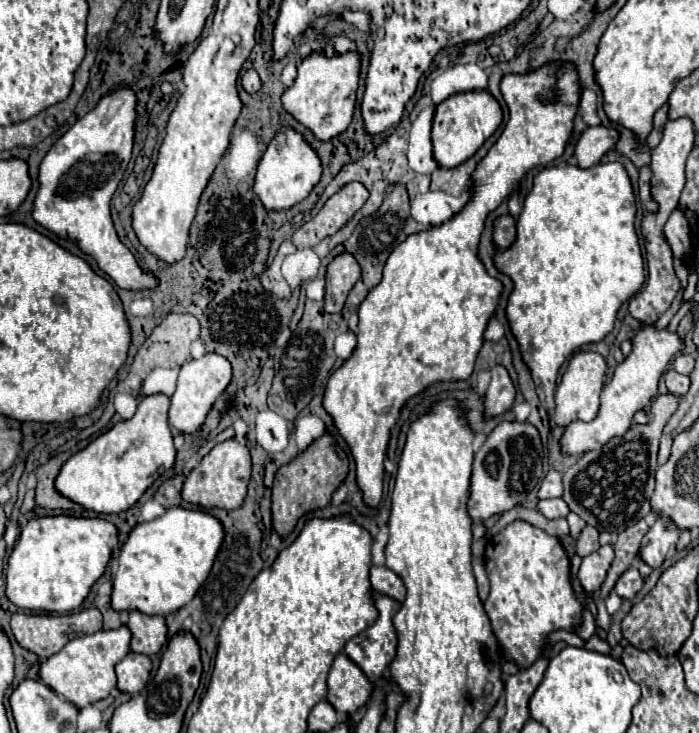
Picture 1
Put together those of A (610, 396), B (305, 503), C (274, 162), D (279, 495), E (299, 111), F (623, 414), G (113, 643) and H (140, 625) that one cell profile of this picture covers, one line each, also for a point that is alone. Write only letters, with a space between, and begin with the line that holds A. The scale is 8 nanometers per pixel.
A F
B D
C
E
G
H

